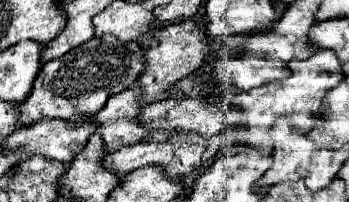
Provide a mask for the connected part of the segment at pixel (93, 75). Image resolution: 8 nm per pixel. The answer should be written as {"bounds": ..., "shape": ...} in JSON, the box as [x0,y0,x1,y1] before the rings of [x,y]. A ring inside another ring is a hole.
{"bounds":[19,35,145,127],"shape":[[[107,35],[107,39],[93,37],[67,55],[45,63],[35,77],[29,97],[19,105],[19,123],[29,127],[41,119],[75,121],[99,113],[111,95],[125,91],[135,83],[143,69],[143,55],[145,49],[137,43],[121,45],[113,35]]]}

